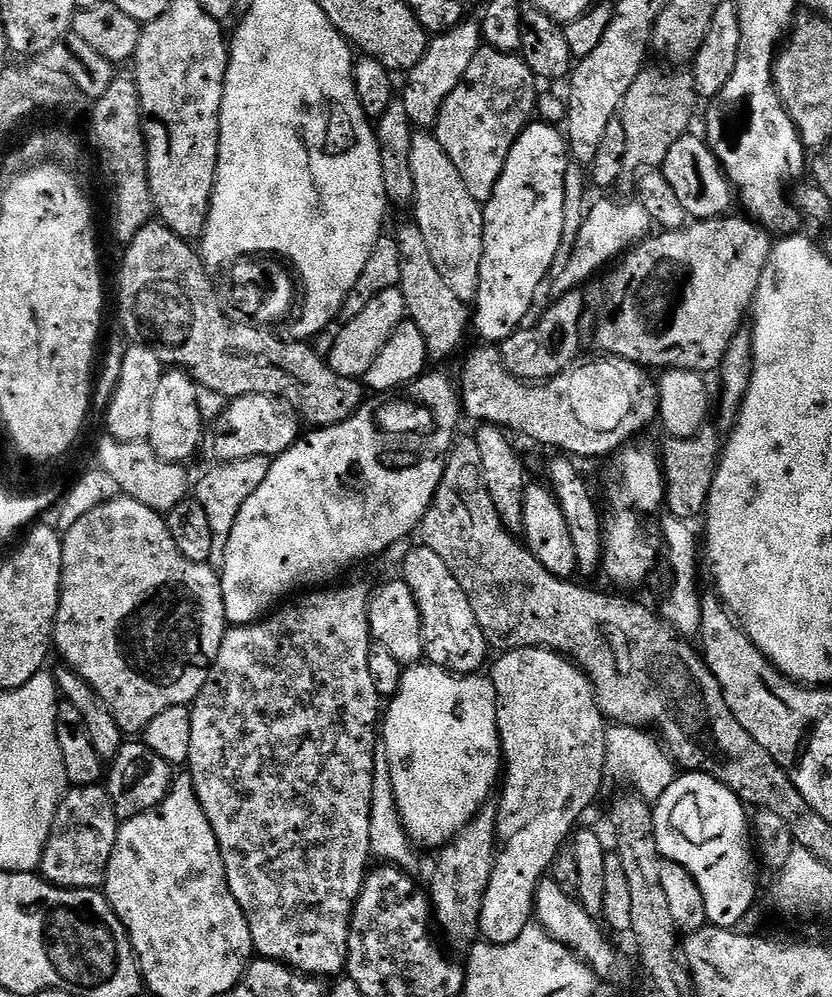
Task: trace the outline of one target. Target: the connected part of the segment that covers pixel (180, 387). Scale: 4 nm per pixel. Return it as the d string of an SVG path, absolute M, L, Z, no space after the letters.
M165 371L162 382L158 382L158 394L154 394L154 414L147 439L162 459L188 462L199 448L201 451L206 436L206 417L202 411L202 392L196 389L197 381L187 371L176 371L180 372Z

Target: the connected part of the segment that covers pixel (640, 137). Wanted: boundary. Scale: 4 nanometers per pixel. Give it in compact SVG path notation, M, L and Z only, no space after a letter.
M646 66L634 78L626 98L620 105L618 118L623 121L626 130L625 169L640 168L650 170L663 165L670 146L678 142L689 131L692 115L696 112L696 79L691 71L680 68L652 68Z

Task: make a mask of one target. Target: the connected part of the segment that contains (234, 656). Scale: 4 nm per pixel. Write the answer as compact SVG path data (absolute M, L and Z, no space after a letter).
M360 584L331 588L309 591L301 595L304 596L301 600L293 599L288 602L293 604L285 603L257 623L232 626L225 631L218 658L212 664L212 673L191 705L192 738L187 763L187 767L192 768L190 779L196 785L196 796L220 843L230 890L248 915L253 949L265 960L279 960L289 968L317 978L339 977L348 967L352 910L370 871L368 860L373 859L370 824L375 774L374 746L378 739L378 725L382 720L382 697L370 674L370 650L374 643L372 628L368 625L370 592Z

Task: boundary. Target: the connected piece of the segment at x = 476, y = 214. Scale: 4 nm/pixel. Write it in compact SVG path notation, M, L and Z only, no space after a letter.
M420 130L413 135L410 164L416 186L414 223L422 230L437 264L456 287L456 293L465 298L475 297L484 253L484 209L481 201L470 194L458 166L431 131Z

